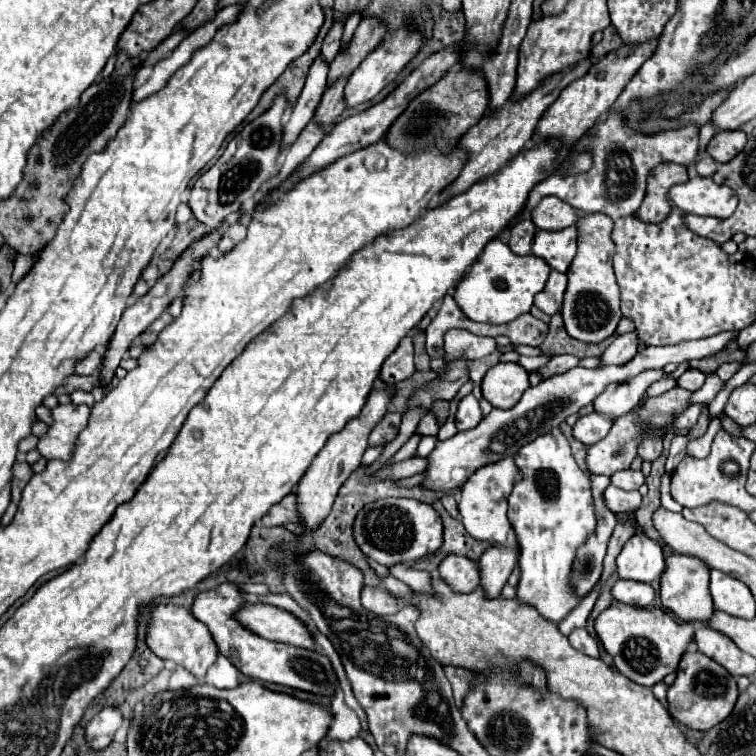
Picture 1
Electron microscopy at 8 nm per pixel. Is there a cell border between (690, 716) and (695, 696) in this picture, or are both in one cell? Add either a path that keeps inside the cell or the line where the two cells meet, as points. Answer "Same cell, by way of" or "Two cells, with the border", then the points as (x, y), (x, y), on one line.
Same cell, by way of (695, 715)

